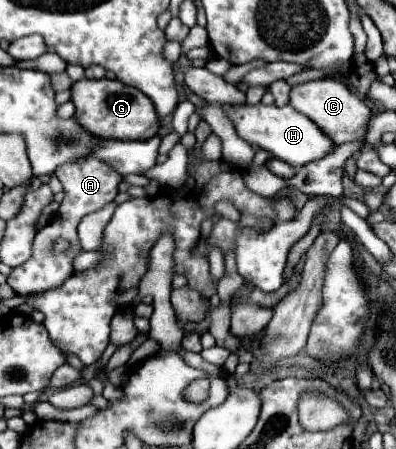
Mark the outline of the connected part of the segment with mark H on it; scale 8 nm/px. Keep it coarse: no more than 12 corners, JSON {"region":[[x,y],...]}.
{"region":[[224,107],[238,135],[294,167],[336,143],[294,107]]}

